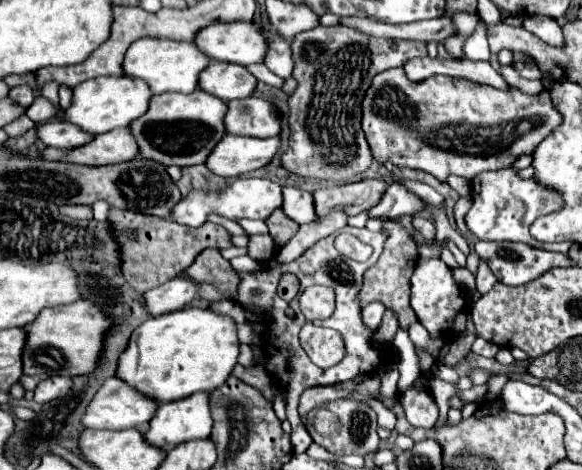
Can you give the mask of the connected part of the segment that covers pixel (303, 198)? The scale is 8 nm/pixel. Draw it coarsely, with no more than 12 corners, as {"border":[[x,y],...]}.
{"border":[[283,186],[283,212],[297,224],[317,218],[311,194]]}

